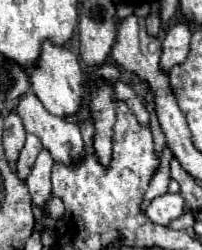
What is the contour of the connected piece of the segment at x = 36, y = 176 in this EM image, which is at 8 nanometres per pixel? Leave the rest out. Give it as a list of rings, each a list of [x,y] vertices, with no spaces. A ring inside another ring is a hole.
[[[42,148],[42,152],[38,154],[36,158],[36,164],[26,180],[26,186],[30,190],[30,196],[34,200],[34,204],[38,206],[44,206],[44,202],[52,196],[50,192],[50,172],[52,172],[52,166],[54,166],[54,160],[50,156],[50,152],[46,148]]]

